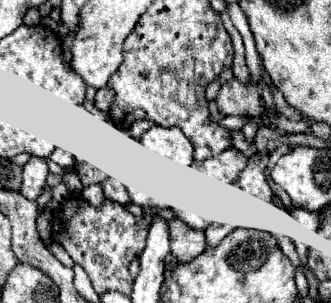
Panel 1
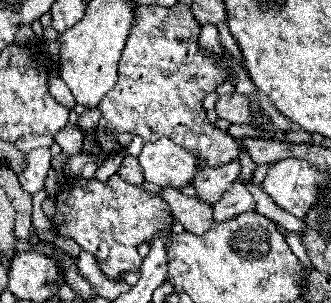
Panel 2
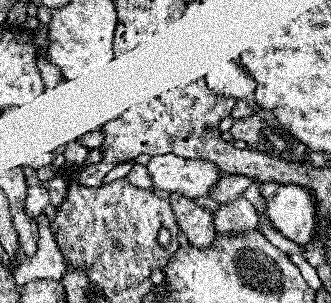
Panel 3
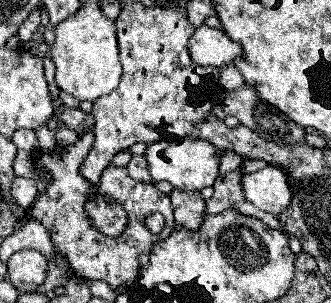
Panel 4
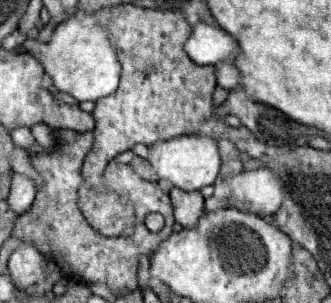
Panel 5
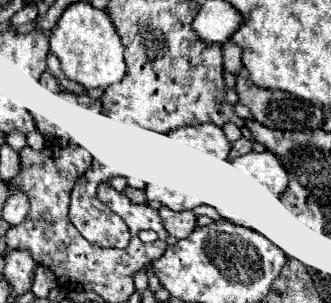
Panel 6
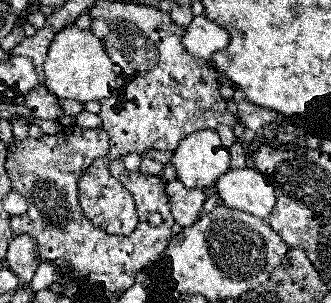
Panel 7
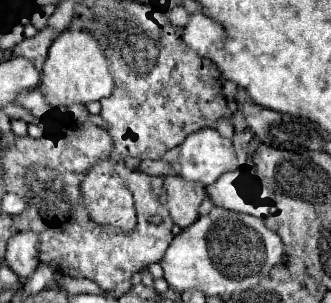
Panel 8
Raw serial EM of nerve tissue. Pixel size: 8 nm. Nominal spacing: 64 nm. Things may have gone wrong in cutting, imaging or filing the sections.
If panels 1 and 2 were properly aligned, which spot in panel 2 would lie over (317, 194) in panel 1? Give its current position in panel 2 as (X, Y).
(314, 201)

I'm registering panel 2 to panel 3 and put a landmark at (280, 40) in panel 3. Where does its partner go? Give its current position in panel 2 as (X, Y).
(270, 19)

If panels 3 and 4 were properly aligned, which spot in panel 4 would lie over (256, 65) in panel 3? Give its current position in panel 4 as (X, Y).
(245, 42)

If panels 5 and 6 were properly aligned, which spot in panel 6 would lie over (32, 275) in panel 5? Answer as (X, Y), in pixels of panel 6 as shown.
(28, 283)

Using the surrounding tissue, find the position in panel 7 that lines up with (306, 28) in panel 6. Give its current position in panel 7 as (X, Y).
(298, 47)

